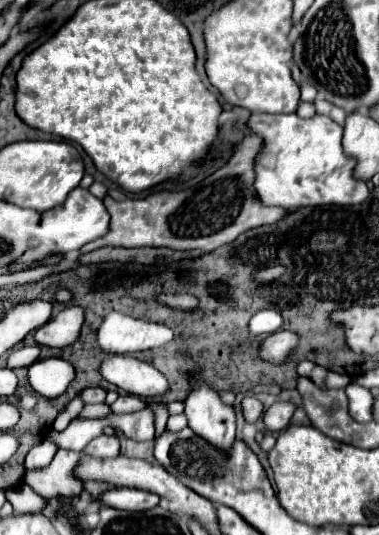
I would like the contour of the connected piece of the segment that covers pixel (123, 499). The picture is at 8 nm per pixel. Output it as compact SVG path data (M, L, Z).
M116 487L116 489L104 491L98 497L98 501L104 507L114 507L118 511L146 511L146 509L156 507L160 497L154 493L148 493L148 491L140 491L140 489Z

